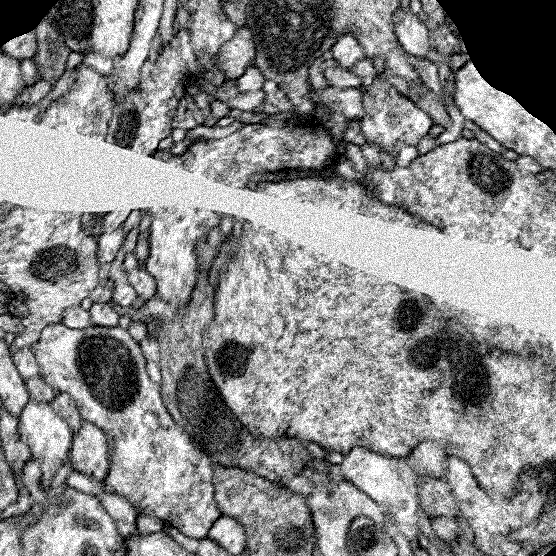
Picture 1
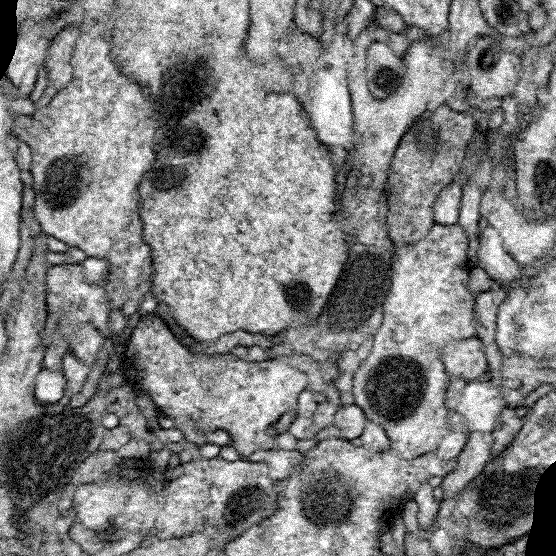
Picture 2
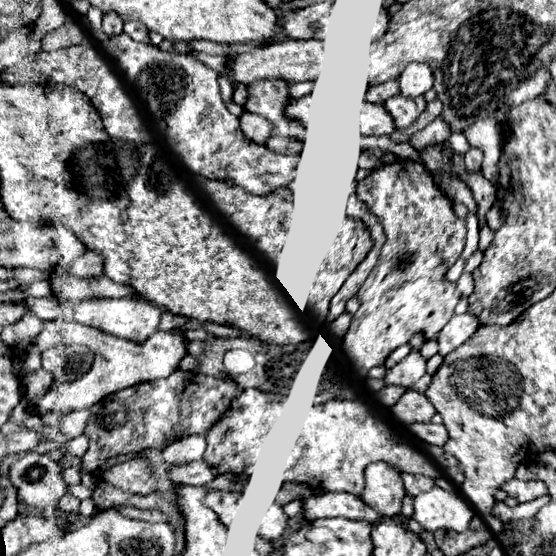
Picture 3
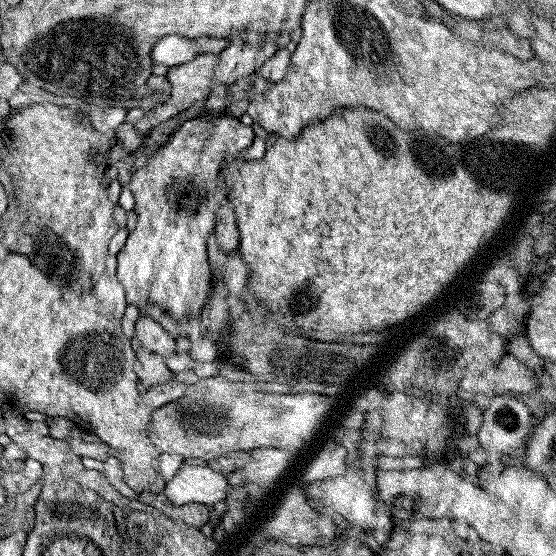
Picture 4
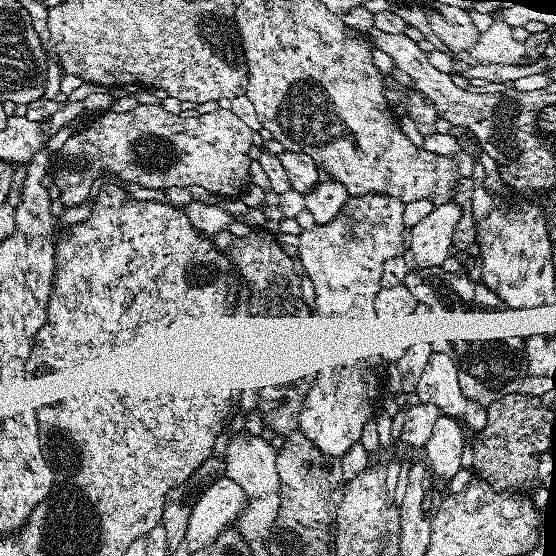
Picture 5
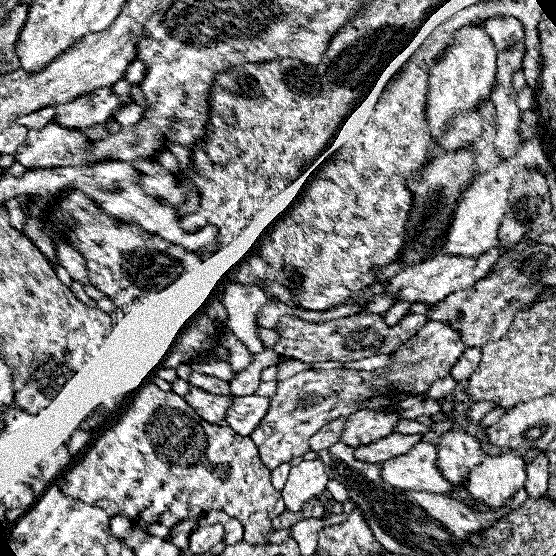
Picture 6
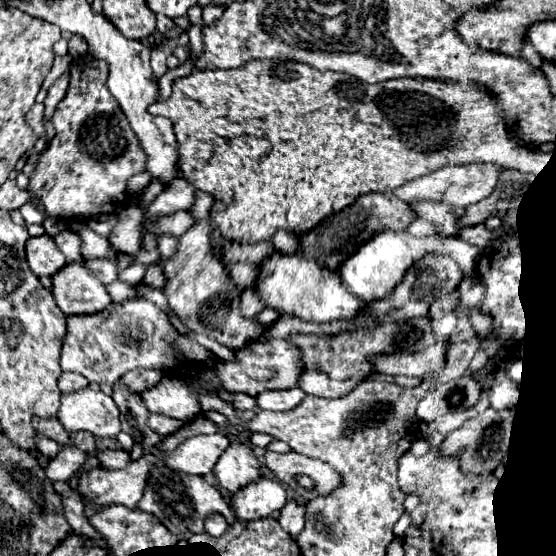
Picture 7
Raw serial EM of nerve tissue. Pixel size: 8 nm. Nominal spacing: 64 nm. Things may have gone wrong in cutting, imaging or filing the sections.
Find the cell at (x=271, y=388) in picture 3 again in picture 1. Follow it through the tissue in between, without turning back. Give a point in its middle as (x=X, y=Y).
(x=190, y=399)

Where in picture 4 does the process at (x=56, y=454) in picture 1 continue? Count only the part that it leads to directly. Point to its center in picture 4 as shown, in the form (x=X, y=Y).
(x=198, y=484)

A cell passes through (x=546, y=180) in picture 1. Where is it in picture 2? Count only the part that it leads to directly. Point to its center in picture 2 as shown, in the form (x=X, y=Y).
(x=22, y=126)

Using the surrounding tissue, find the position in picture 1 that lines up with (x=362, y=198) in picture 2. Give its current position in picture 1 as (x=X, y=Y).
(x=284, y=458)

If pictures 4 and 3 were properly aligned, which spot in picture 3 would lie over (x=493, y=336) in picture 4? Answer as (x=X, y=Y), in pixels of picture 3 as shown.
(x=50, y=399)

